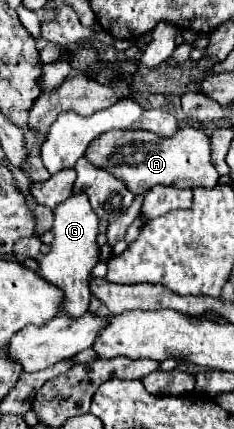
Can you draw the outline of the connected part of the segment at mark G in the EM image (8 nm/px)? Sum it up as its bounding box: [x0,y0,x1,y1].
[38,195,100,319]

